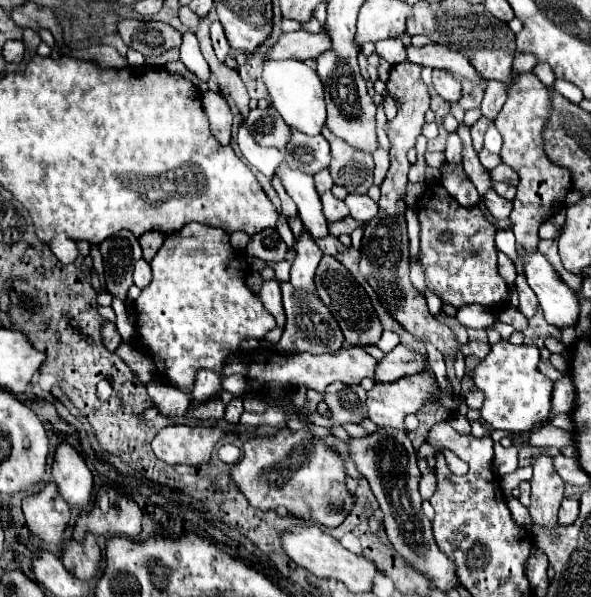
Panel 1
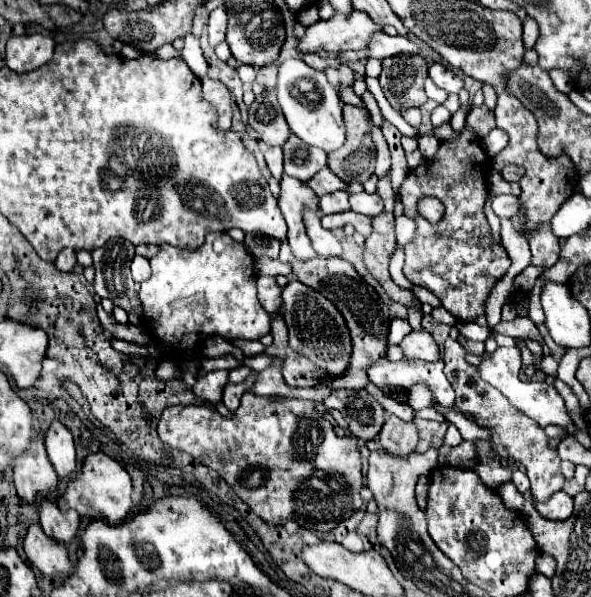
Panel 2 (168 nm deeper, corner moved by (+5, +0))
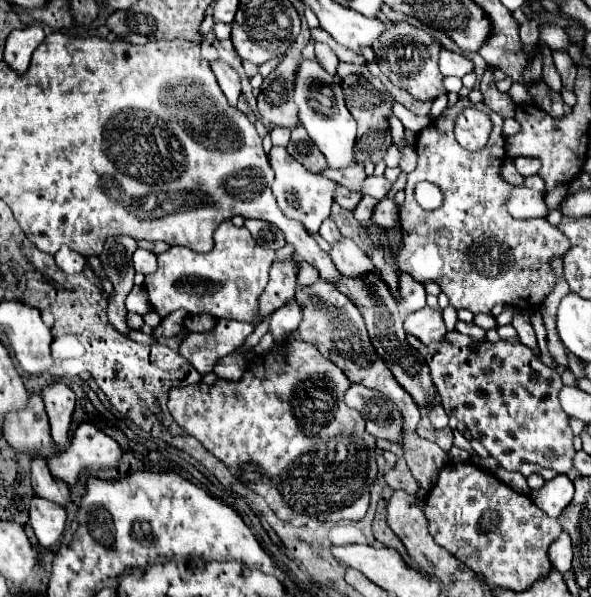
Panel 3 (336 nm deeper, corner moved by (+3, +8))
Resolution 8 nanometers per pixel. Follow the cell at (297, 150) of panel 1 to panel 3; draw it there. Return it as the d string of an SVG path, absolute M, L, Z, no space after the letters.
M297 125L291 131L291 141L287 145L287 151L293 155L295 161L299 161L311 173L321 173L327 167L323 153L319 153L317 145L307 137L307 131L301 125Z

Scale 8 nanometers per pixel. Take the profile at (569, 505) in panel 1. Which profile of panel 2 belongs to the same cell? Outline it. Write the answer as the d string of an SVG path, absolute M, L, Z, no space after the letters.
M565 491L553 493L553 497L549 501L545 501L545 503L539 503L535 499L533 499L533 503L535 503L535 509L539 511L541 517L553 519L553 521L563 521L573 511L573 499Z

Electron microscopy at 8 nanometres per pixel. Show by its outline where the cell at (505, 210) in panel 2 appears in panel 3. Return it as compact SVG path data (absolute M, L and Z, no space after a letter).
M513 187L507 199L507 209L515 219L533 219L545 217L547 207L543 201L543 193L527 187Z

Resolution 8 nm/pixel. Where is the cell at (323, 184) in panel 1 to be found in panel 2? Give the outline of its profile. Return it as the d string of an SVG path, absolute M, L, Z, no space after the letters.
M325 167L325 169L321 169L321 171L313 177L313 181L309 181L309 187L311 187L319 197L323 197L323 195L327 195L327 193L333 193L333 191L339 191L339 189L347 189L349 185L347 185L345 181L341 181L329 167Z

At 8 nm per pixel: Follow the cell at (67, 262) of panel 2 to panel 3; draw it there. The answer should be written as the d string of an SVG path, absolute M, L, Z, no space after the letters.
M61 247L61 249L55 253L55 261L57 261L57 265L59 265L65 273L81 273L83 267L87 265L85 257L79 255L79 253L75 253L75 251L69 249L69 247Z

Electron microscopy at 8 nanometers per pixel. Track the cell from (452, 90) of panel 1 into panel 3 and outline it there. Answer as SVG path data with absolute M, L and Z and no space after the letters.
M441 49L441 55L439 55L439 71L441 71L443 77L447 77L447 75L463 77L463 75L467 75L467 73L473 71L473 63L467 57L459 55L459 53Z

